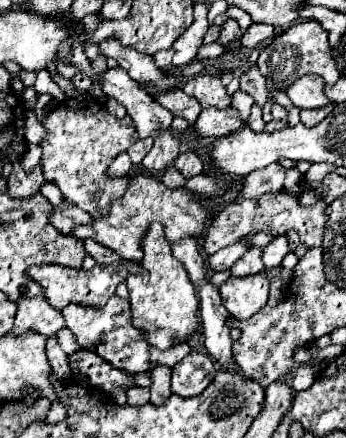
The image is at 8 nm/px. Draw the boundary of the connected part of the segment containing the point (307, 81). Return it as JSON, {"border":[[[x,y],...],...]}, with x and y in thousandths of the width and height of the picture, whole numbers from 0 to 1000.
{"border":[[[899,169],[899,174],[876,174],[853,192],[841,192],[829,201],[829,219],[858,247],[928,247],[928,242],[951,237],[951,224],[939,219],[934,201],[939,201],[934,178]]]}

